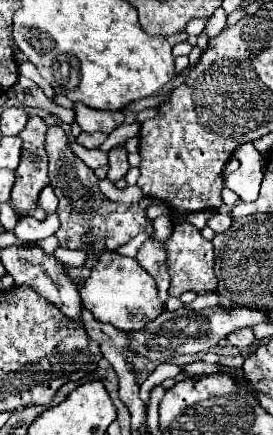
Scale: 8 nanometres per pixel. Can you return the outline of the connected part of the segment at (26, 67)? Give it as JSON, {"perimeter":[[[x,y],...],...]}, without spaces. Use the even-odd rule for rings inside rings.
{"perimeter":[[[30,61],[21,63],[18,65],[18,71],[20,75],[32,80],[36,85],[42,88],[44,94],[46,94],[50,100],[53,100],[53,97],[56,94],[55,91],[51,85],[44,78],[42,78],[42,76],[40,76],[34,64]]]}

